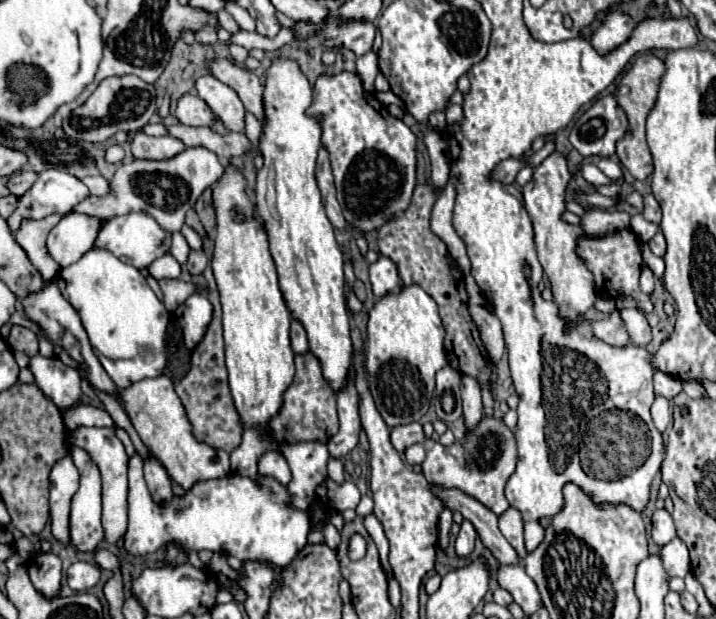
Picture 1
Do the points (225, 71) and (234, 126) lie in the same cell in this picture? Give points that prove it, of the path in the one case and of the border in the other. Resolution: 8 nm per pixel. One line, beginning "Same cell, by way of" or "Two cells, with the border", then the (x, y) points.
Two cells, with the border (208, 73), (211, 73), (223, 84), (233, 88), (244, 104), (246, 111)

